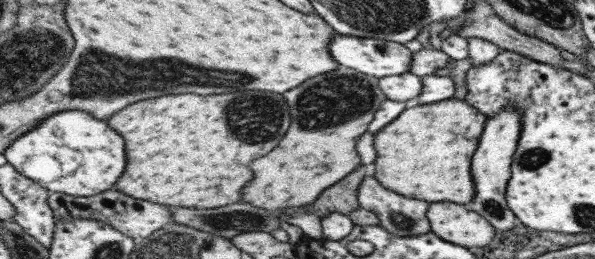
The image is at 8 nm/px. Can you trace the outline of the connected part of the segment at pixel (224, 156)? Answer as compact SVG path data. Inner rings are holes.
M236 91L208 97L154 97L148 101L126 105L122 111L114 113L106 123L124 139L126 167L122 171L122 177L118 177L118 185L114 185L116 191L144 201L158 201L160 205L212 209L236 203L240 199L240 189L252 179L248 163L268 153L280 141L290 123L290 117L288 107L284 107L284 99L278 93Z

